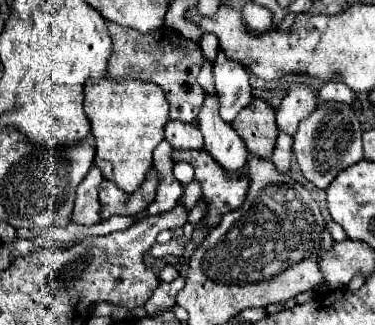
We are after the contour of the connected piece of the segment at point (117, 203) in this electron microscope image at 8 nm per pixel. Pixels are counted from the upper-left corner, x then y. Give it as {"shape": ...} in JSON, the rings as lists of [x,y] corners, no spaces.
{"shape":[[[151,169],[145,183],[131,195],[123,193],[115,183],[103,181],[99,189],[99,201],[101,201],[101,217],[109,219],[113,215],[137,215],[147,209],[147,205],[155,199],[159,179],[157,171]]]}

